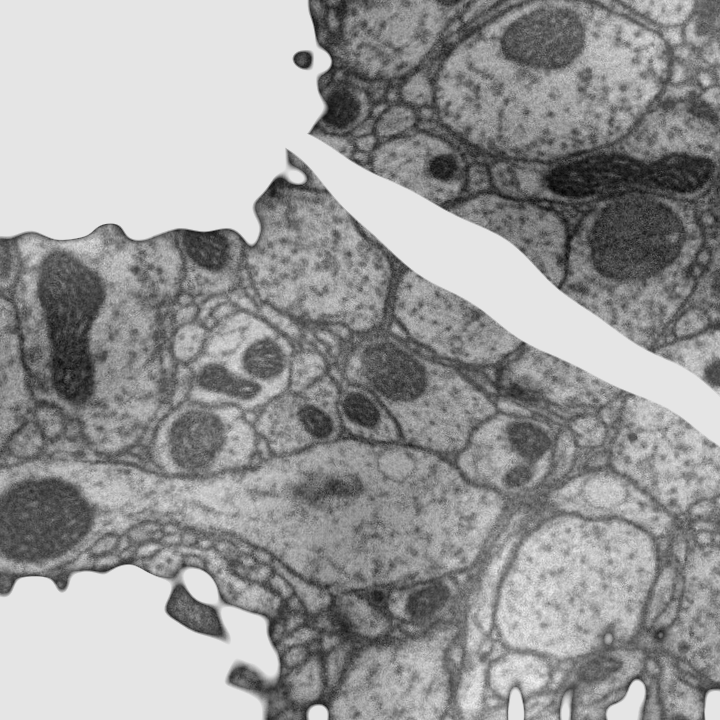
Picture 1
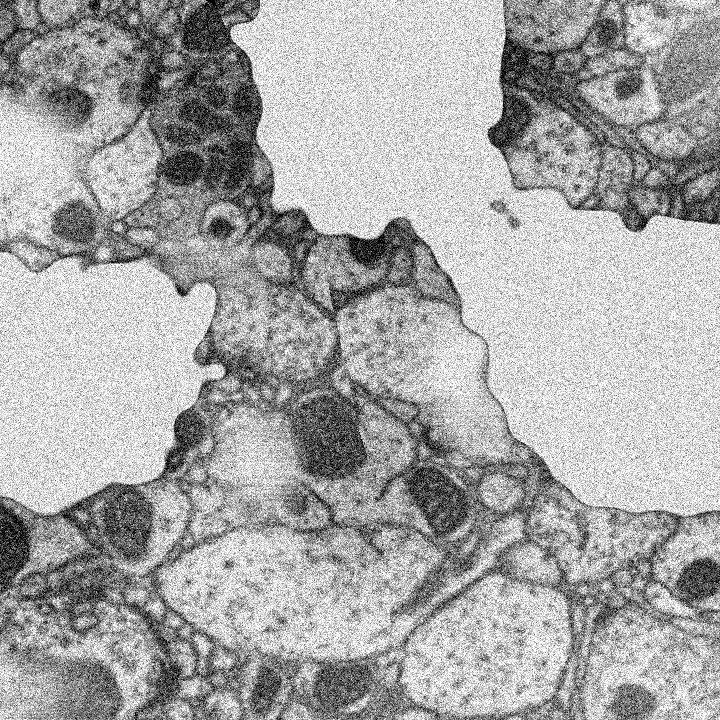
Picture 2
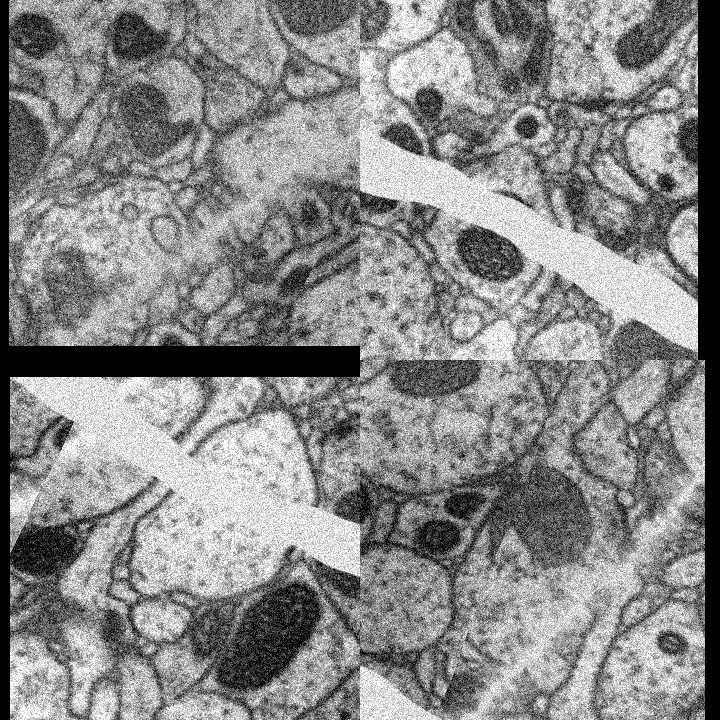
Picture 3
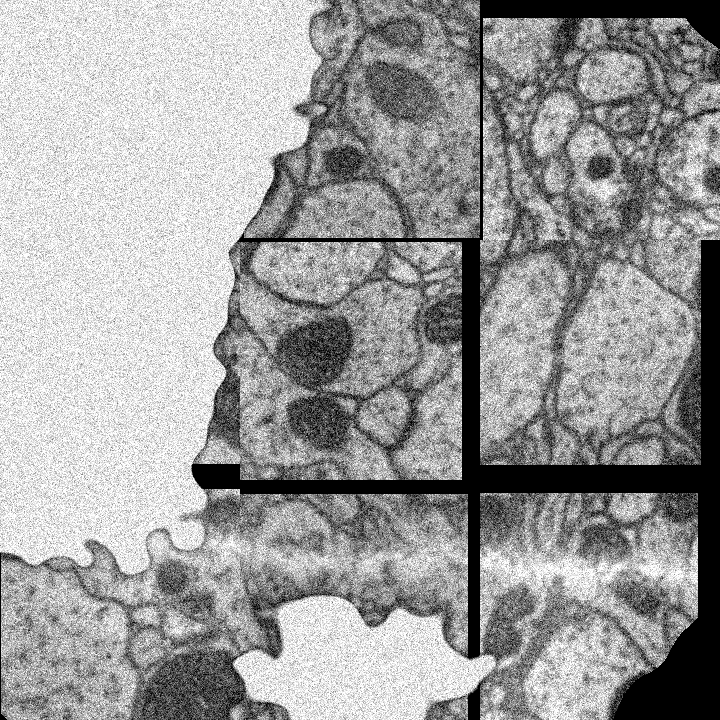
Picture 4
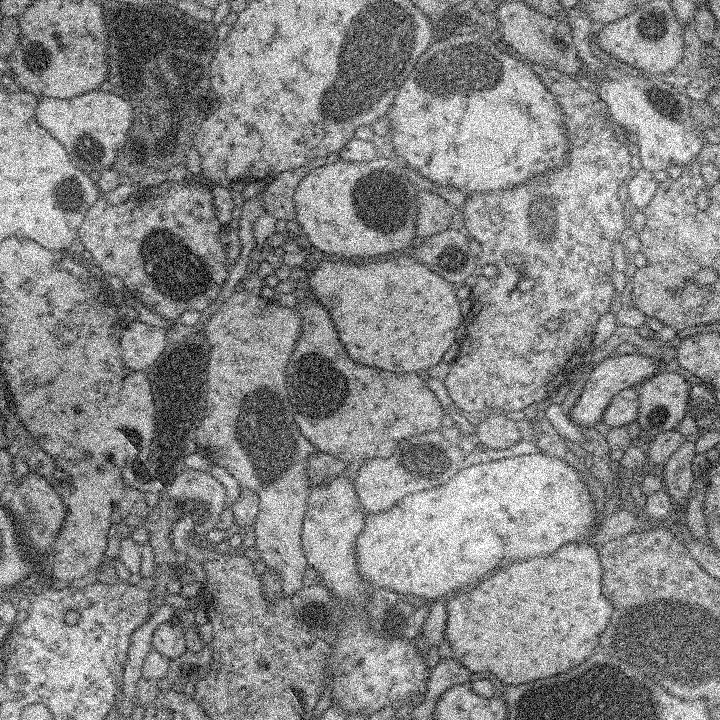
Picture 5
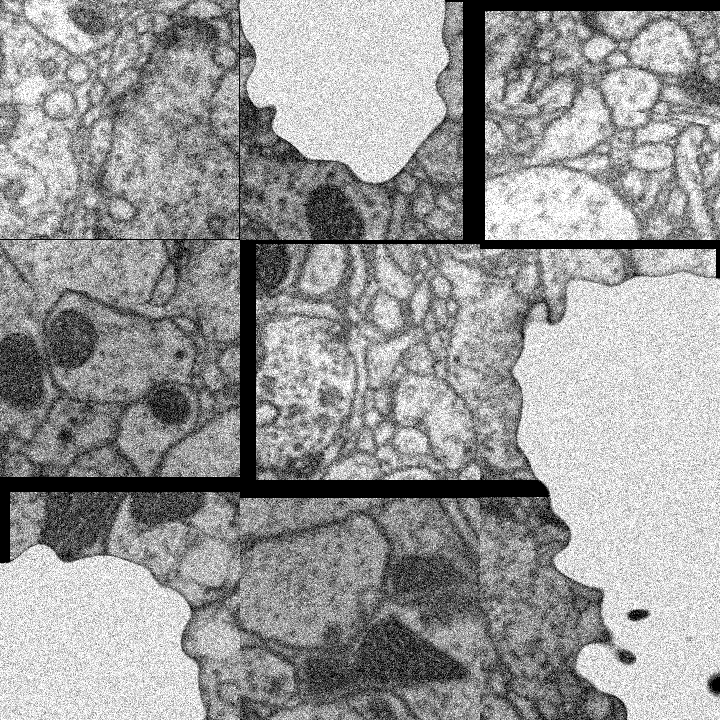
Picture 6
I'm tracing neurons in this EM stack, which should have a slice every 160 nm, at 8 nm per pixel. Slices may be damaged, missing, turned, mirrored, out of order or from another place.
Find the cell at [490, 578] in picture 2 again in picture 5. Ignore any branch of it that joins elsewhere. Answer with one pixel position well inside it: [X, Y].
[539, 618]

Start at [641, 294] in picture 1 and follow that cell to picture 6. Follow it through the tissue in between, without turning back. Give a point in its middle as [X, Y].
[227, 261]

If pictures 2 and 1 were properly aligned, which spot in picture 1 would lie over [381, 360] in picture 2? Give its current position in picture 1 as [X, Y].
[439, 320]

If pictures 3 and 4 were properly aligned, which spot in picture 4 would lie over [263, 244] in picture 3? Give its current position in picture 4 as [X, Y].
[459, 609]

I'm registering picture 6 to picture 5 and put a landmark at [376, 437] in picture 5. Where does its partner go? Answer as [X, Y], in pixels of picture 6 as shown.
[131, 388]

